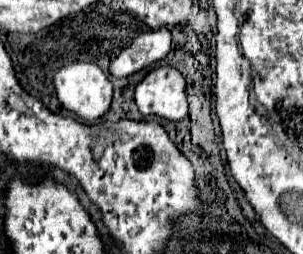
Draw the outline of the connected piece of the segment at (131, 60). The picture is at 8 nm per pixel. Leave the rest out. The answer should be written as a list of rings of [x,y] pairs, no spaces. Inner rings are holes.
[[[167,28],[147,30],[139,34],[131,46],[127,46],[109,66],[113,78],[131,76],[159,60],[163,60],[171,50],[171,32]]]

